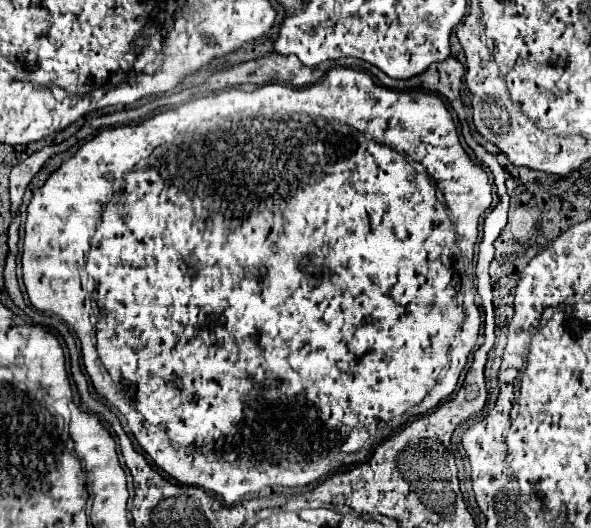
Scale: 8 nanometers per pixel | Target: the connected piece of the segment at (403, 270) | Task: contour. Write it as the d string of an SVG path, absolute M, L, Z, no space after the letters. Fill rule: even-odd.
M336 66L336 67L334 67L334 68L333 68L333 70L329 70L329 72L327 72L327 76L325 76L325 78L321 78L321 80L319 80L319 82L317 82L317 84L311 84L311 86L305 86L305 88L297 88L297 87L290 87L290 86L285 86L285 85L281 85L281 84L276 84L276 83L269 83L269 84L265 84L265 86L261 86L261 88L255 88L255 90L253 90L253 92L243 92L243 90L242 90L242 85L243 85L243 84L237 84L237 86L231 86L231 88L225 88L225 90L219 90L219 92L211 92L211 96L201 96L201 98L193 98L193 100L189 100L189 102L185 102L185 104L181 104L181 106L177 106L177 108L171 108L171 110L165 110L165 112L159 112L159 114L155 114L155 116L153 116L153 118L149 118L149 120L143 120L143 122L139 122L139 124L127 124L127 126L117 126L117 128L107 128L107 130L103 130L103 132L99 132L99 134L97 134L97 136L95 136L95 138L91 138L91 140L89 140L89 142L85 142L85 144L83 144L83 146L81 146L81 148L79 148L79 150L77 150L77 152L75 152L75 156L73 156L73 158L69 158L69 160L67 160L67 162L63 162L63 164L61 164L61 168L59 168L59 170L55 170L55 172L53 172L53 174L51 174L51 176L49 176L49 178L47 178L47 182L45 182L45 184L43 184L43 188L39 188L39 190L37 190L37 192L35 192L35 194L33 194L33 198L31 198L31 202L29 202L29 206L27 206L27 222L25 222L25 250L23 250L23 258L21 258L21 262L23 262L23 280L25 280L25 286L27 286L27 294L29 294L29 302L31 302L31 304L33 304L33 306L35 306L35 308L37 308L37 310L41 310L41 312L47 312L47 314L57 314L57 316L59 316L59 318L63 318L63 320L65 320L65 322L67 322L67 324L69 324L69 326L71 326L71 328L73 328L73 330L75 330L75 334L77 334L77 338L79 338L79 340L81 340L81 354L85 354L85 352L87 352L87 350L89 350L89 352L87 352L87 356L83 356L83 362L85 362L85 370L87 370L87 374L89 374L89 378L91 378L91 382L93 382L93 388L95 388L95 392L97 392L97 394L99 394L99 396L101 396L101 398L103 398L103 400L105 400L105 402L107 402L107 404L111 404L111 406L113 406L113 408L115 408L115 410L117 410L117 412L121 412L121 414L123 414L123 416L125 416L125 418L127 418L127 426L129 426L129 428L131 428L131 432L133 432L133 436L134 436L134 437L135 437L135 439L136 439L136 440L137 440L137 442L138 442L138 443L139 443L139 445L140 445L140 446L141 446L141 447L142 447L142 448L145 448L145 452L147 452L147 454L148 454L148 455L149 455L149 456L150 456L150 457L151 457L151 458L152 458L152 460L153 460L153 462L155 462L155 464L156 464L156 465L157 465L157 466L159 466L159 468L161 468L161 470L163 470L163 472L167 472L167 474L169 474L169 476L171 476L171 478L175 478L175 480L176 480L176 481L178 481L178 482L179 482L179 483L180 483L180 484L183 484L183 485L185 485L185 486L199 486L199 488L203 488L203 490L207 490L207 492L213 492L213 494L219 494L219 496L223 496L223 500L225 500L225 502L227 502L227 504L233 504L233 502L237 502L237 500L239 500L239 498L241 498L241 496L245 496L245 494L253 494L253 492L259 492L259 490L261 490L261 488L265 488L265 486L273 486L273 484L275 484L275 486L305 486L305 484L311 484L311 482L315 482L315 480L319 480L319 478L321 478L321 476L325 476L325 474L331 474L331 472L333 472L333 470L339 470L339 468L341 468L341 466L347 466L347 464L353 464L353 462L361 462L361 460L363 460L363 458L357 458L357 456L349 456L349 454L351 454L351 452L357 452L357 450L359 450L359 448L363 448L363 447L365 447L365 446L367 446L367 445L368 445L368 443L370 443L370 440L371 440L371 439L372 439L372 448L375 448L375 447L376 447L376 446L378 446L378 445L379 445L379 444L381 444L381 443L383 443L383 442L384 442L384 441L383 441L383 440L387 440L387 439L388 439L388 438L390 438L390 437L388 437L388 436L391 436L391 435L394 435L394 434L396 434L396 433L397 433L397 432L399 432L399 431L396 431L396 430L397 430L397 429L398 429L398 428L400 428L400 427L402 427L402 426L404 426L404 425L405 425L405 424L406 424L406 423L407 423L407 421L408 421L408 420L411 420L411 419L414 419L414 418L418 418L418 416L421 416L421 415L424 415L424 414L427 414L427 413L429 413L429 412L431 412L431 411L432 411L432 410L434 410L434 409L435 409L435 408L436 408L436 407L437 407L437 404L439 404L439 402L443 402L443 400L447 400L447 398L449 398L449 394L451 394L451 392L453 392L453 390L455 390L455 386L457 386L457 381L458 381L458 378L459 378L459 374L461 374L461 370L463 370L463 366L465 366L465 362L467 362L467 356L469 356L469 354L471 354L471 353L472 353L472 352L473 352L473 351L474 351L474 350L475 350L475 348L477 348L477 334L479 334L479 330L480 330L480 326L481 326L481 314L480 314L480 313L479 313L479 314L471 314L471 315L468 315L468 314L467 314L467 308L469 308L469 304L475 304L475 284L473 284L473 283L474 283L474 279L475 279L475 274L473 274L473 258L474 258L474 249L475 249L475 245L476 245L476 243L477 243L477 239L478 239L478 234L479 234L479 218L481 218L481 214L483 214L483 212L485 212L485 210L487 210L487 208L489 208L489 204L491 204L491 203L492 203L492 194L491 194L491 193L492 193L492 187L491 187L491 184L490 184L490 181L489 181L489 178L488 178L488 175L487 175L487 174L486 174L486 172L485 172L485 171L484 171L484 170L483 170L483 166L481 166L481 164L479 164L479 162L473 162L473 160L471 160L471 156L469 156L469 154L465 154L465 150L463 150L463 146L461 146L461 142L459 142L459 136L457 136L457 128L455 128L455 124L453 124L453 118L451 118L451 114L449 114L449 110L447 110L447 108L445 108L445 104L443 104L443 100L441 100L441 98L439 98L439 96L437 96L437 94L429 94L429 92L421 92L421 90L417 90L417 92L401 92L401 90L393 90L393 88L385 88L385 86L381 86L381 84L375 84L375 80L374 80L374 79L373 79L373 77L372 77L372 76L371 76L371 75L370 75L370 74L368 74L368 73L367 73L367 72L363 72L363 71L362 71L362 70L358 70L358 69L354 69L354 68L351 68L351 67L343 67L343 66ZM423 166L425 166L425 168L427 168L427 174L425 174L425 172L423 172L423 170L421 170L421 168L423 168ZM195 168L205 168L205 190L207 190L207 192L203 192L203 184L199 184L199 180L187 180L187 176L191 176L191 172L195 172ZM113 178L123 178L123 180L119 180L119 188L117 188L117 190L115 190L115 194L113 194L113 186L111 186L111 180L113 180ZM103 228L125 228L125 262L113 262L113 278L99 278L99 280L95 280L95 278L93 278L93 284L95 284L95 288L93 288L93 300L95 300L95 306L97 306L97 322L95 322L95 342L93 342L93 338L91 338L91 332L93 332L93 328L91 328L91 310L92 310L92 305L91 305L91 298L89 298L89 292L88 292L88 291L87 291L87 289L86 289L86 284L87 284L87 281L88 281L88 274L87 274L87 272L86 272L86 268L85 268L85 265L86 265L86 259L85 259L85 258L86 258L86 255L87 255L87 253L88 253L88 252L89 252L89 250L90 250L90 248L95 248L95 252L91 252L91 256L99 256L99 252L119 252L119 240L123 240L123 232L103 232ZM147 424L149 424L149 426L153 426L153 428L155 428L155 430L157 430L157 432L159 432L159 434L163 434L163 440L161 440L161 436L149 436L149 435L148 435L148 434L149 434L149 430L147 430Z

